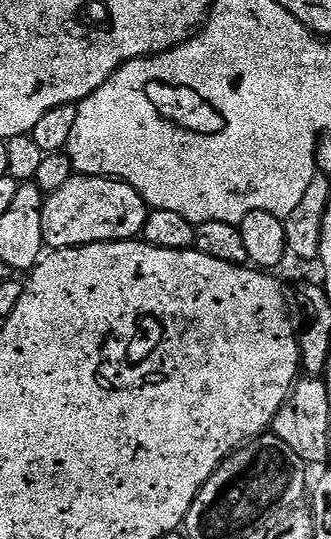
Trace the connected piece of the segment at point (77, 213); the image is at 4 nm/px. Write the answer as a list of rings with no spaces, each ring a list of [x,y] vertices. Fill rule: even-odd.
[[[71,175],[64,183],[64,187],[60,187],[54,193],[49,194],[45,198],[42,207],[42,239],[47,250],[56,249],[77,249],[79,245],[99,245],[105,241],[132,241],[141,234],[144,223],[146,222],[146,214],[148,206],[146,200],[142,198],[128,183],[123,181],[115,181],[113,177],[84,177],[81,175]]]

